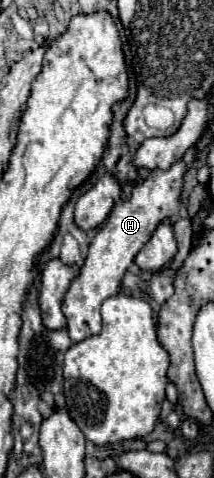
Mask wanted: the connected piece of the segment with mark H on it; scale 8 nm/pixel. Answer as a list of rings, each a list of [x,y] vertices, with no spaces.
[[[178,159],[168,169],[154,169],[150,175],[136,183],[132,189],[132,195],[128,199],[120,199],[102,227],[98,229],[96,237],[92,239],[88,247],[88,255],[84,259],[84,265],[80,267],[80,275],[70,283],[70,289],[62,303],[62,313],[68,319],[68,333],[74,343],[84,341],[100,331],[102,319],[100,319],[100,305],[106,297],[112,297],[120,291],[120,283],[128,267],[134,263],[136,253],[142,249],[142,245],[152,237],[154,229],[180,209],[182,189],[184,189],[184,173],[186,163]]]

